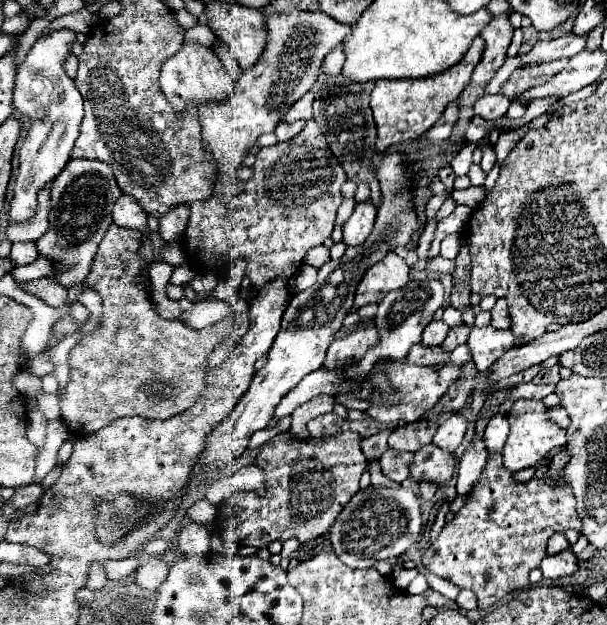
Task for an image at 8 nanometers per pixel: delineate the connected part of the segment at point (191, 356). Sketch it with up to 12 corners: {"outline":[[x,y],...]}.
{"outline":[[112,224],[86,278],[98,328],[60,392],[76,436],[168,420],[206,386],[234,314],[158,316],[140,232]]}

